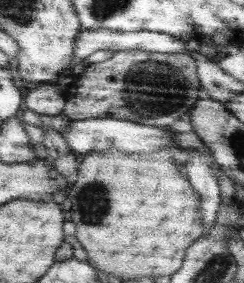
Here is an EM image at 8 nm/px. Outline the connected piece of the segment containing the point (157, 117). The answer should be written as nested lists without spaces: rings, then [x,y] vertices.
[[[122,50],[114,52],[103,62],[86,65],[81,73],[73,77],[63,94],[62,114],[71,121],[111,117],[150,127],[169,127],[181,114],[190,111],[201,91],[196,77],[196,62],[191,55],[177,52],[159,54],[141,50]]]

